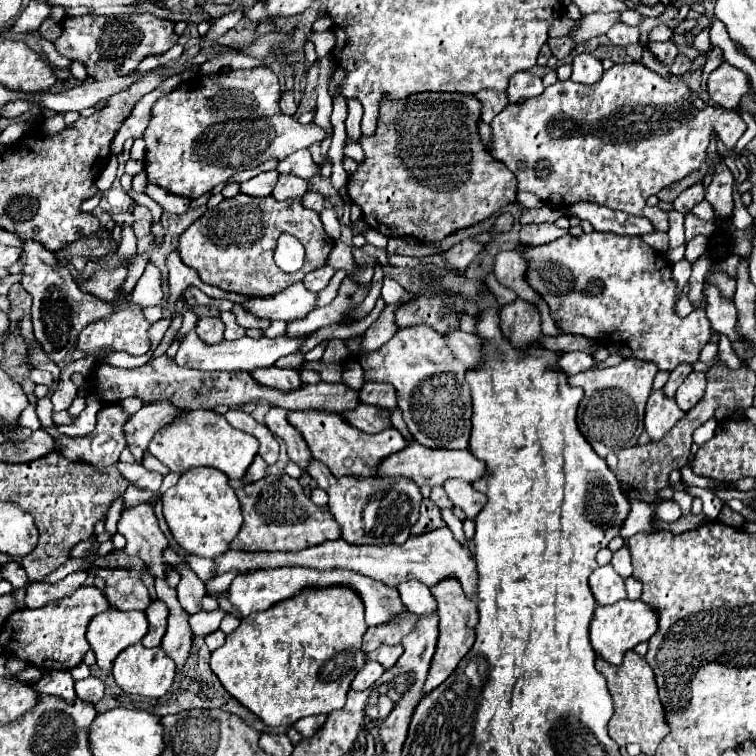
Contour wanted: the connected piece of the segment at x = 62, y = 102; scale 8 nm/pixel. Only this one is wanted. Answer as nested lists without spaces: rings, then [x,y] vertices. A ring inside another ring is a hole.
[[[132,73],[128,77],[116,77],[116,79],[108,79],[108,81],[92,81],[88,79],[86,83],[72,87],[68,91],[62,93],[44,93],[42,95],[42,103],[44,107],[56,111],[56,113],[66,113],[66,111],[82,111],[86,107],[94,107],[98,101],[108,99],[114,93],[120,93],[124,89],[128,89],[130,85],[142,81],[144,75]]]

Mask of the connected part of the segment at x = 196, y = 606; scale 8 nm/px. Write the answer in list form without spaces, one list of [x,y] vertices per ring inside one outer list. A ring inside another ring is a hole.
[[[180,563],[180,565],[176,565],[176,569],[182,573],[182,579],[176,587],[178,589],[178,601],[192,615],[192,613],[202,609],[200,603],[202,603],[202,597],[206,595],[206,587],[188,565]]]

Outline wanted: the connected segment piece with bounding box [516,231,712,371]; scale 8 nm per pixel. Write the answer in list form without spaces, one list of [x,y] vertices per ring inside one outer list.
[[[592,231],[580,237],[564,235],[546,245],[518,245],[516,251],[520,251],[528,261],[528,285],[548,303],[550,315],[562,333],[582,335],[602,343],[604,347],[628,345],[636,359],[656,363],[658,371],[672,371],[680,363],[696,363],[702,347],[710,341],[712,327],[702,309],[688,317],[676,315],[678,289],[672,277],[672,267],[662,253],[648,247],[640,237]]]

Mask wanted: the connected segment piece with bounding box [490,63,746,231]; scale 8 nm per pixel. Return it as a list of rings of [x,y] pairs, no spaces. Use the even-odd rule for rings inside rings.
[[[624,63],[624,65],[614,65],[612,69],[608,69],[602,77],[602,81],[598,81],[596,85],[576,85],[574,81],[558,81],[550,87],[544,89],[544,93],[540,97],[530,97],[524,105],[508,105],[502,113],[498,113],[492,123],[492,143],[490,143],[490,155],[498,161],[502,161],[518,179],[518,189],[520,191],[530,191],[534,195],[538,195],[544,203],[550,203],[550,205],[574,205],[574,203],[580,203],[580,201],[590,201],[590,203],[598,203],[598,205],[604,205],[608,209],[616,209],[616,211],[624,211],[628,215],[636,215],[636,217],[646,217],[648,221],[652,221],[654,225],[654,231],[668,231],[668,213],[660,211],[660,209],[648,209],[646,205],[646,199],[650,195],[656,195],[660,189],[676,183],[676,181],[682,181],[684,177],[688,177],[692,171],[698,171],[704,157],[706,157],[706,147],[710,143],[710,137],[712,135],[718,135],[718,139],[726,145],[726,149],[734,149],[738,139],[744,135],[746,131],[746,123],[740,119],[740,115],[736,111],[726,111],[726,109],[720,109],[720,107],[712,107],[712,105],[706,105],[702,101],[702,97],[694,91],[690,91],[690,87],[686,85],[686,81],[678,79],[678,81],[668,81],[664,77],[660,77],[658,73],[646,69],[644,65],[640,63]]]

